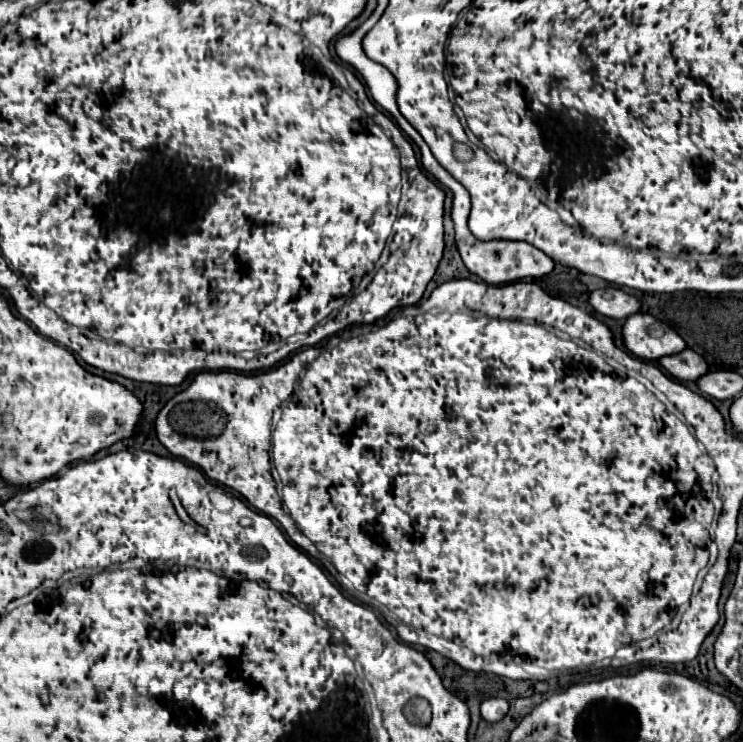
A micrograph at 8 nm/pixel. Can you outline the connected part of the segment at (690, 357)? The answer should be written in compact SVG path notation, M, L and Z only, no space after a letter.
M692 349L662 357L660 365L678 381L696 381L708 373L708 363L698 353L692 353Z

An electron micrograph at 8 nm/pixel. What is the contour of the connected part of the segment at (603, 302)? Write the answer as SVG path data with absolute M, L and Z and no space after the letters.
M606 287L598 289L590 295L590 305L594 307L596 313L612 319L628 319L630 315L640 311L640 301L634 295L624 293L622 289L616 287Z

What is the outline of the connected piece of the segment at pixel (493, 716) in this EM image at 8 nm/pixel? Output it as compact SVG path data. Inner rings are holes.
M484 699L482 703L480 703L480 715L482 715L482 719L484 721L488 721L488 723L498 723L504 715L506 715L506 711L508 711L508 701L504 701L504 699Z

